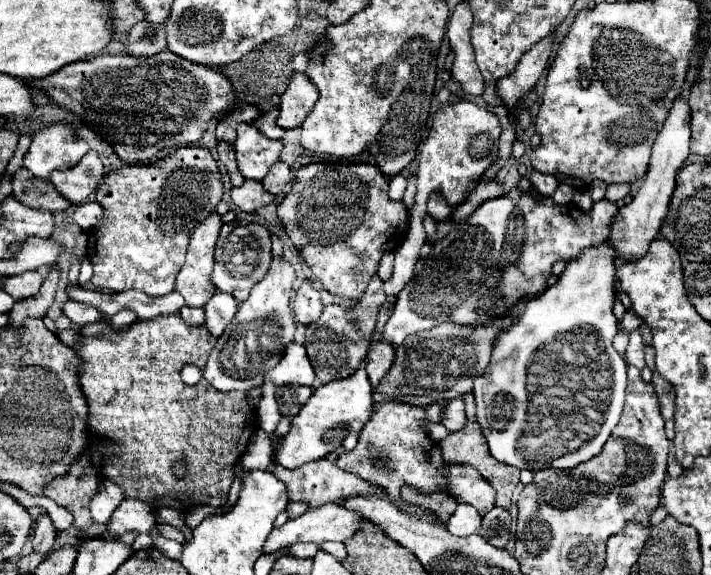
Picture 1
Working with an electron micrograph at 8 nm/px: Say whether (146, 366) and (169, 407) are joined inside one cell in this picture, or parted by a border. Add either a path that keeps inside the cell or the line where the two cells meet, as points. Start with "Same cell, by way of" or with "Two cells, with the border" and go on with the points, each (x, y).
Same cell, by way of (163, 395), (167, 399)

